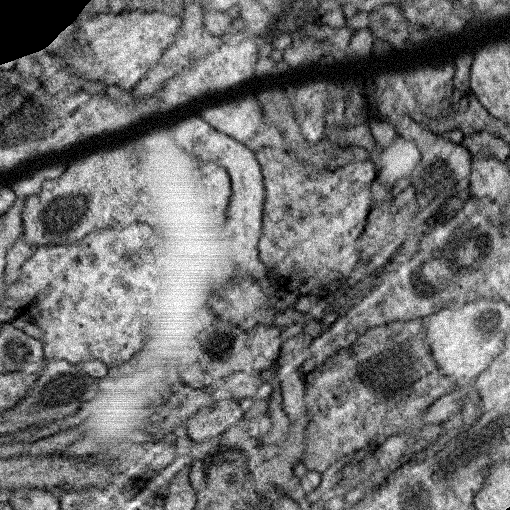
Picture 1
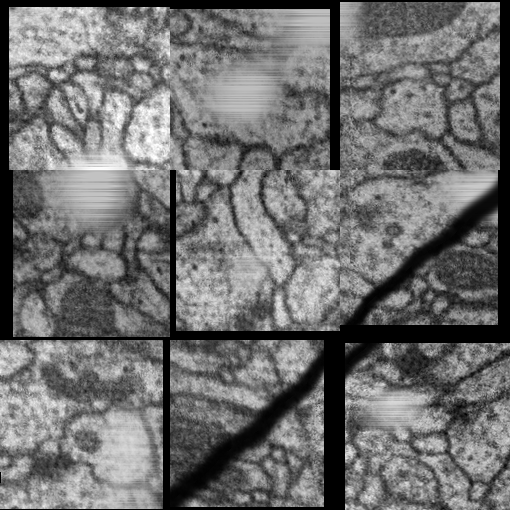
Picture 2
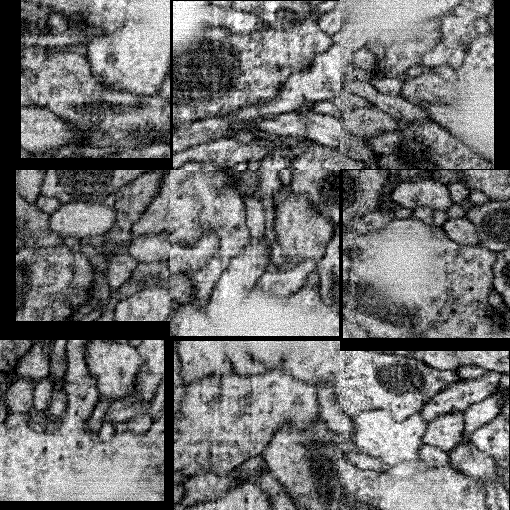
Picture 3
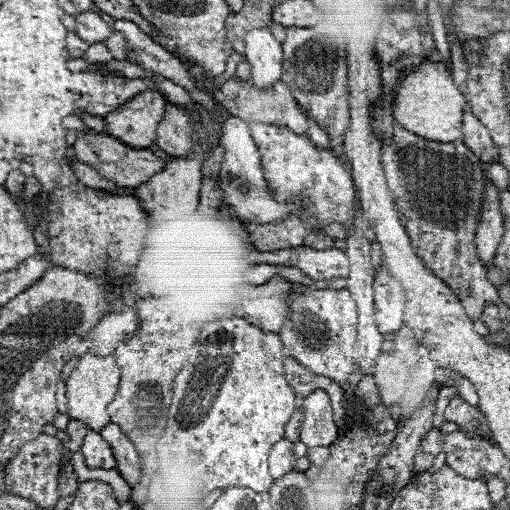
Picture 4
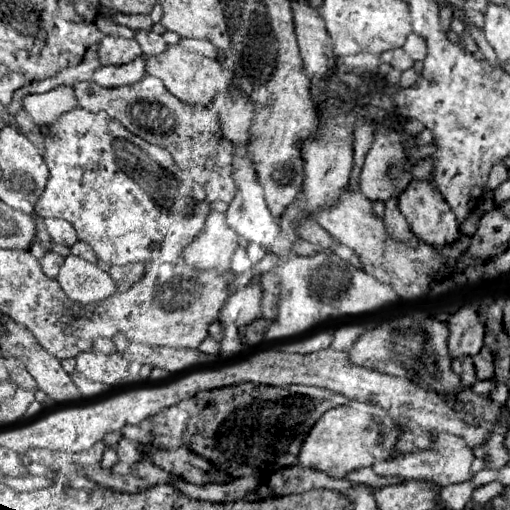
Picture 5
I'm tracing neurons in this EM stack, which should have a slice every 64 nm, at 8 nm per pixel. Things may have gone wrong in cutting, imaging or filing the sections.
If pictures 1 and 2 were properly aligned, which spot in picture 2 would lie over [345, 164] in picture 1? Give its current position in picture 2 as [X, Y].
[160, 244]

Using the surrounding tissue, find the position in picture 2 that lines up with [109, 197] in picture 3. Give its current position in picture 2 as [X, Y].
[113, 286]

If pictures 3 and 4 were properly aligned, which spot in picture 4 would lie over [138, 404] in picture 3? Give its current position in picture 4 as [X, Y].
[93, 151]

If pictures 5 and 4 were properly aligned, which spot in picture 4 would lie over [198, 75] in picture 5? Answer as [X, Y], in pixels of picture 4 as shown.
[92, 373]

